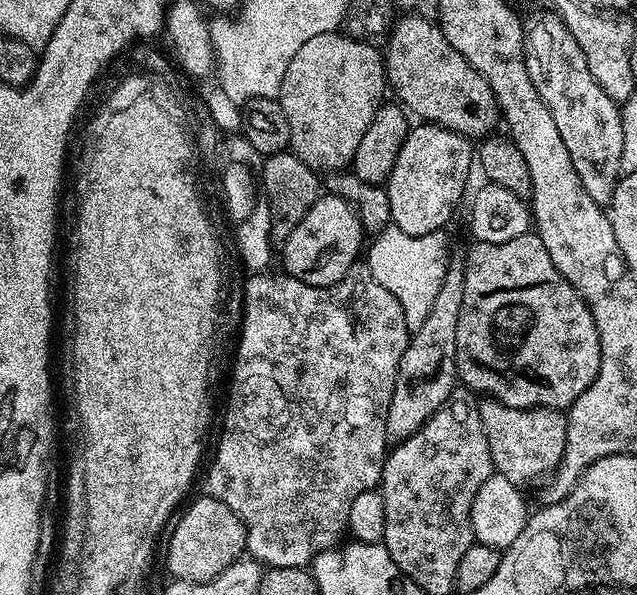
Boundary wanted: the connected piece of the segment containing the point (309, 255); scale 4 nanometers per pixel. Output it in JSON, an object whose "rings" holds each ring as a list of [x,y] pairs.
{"rings":[[[322,194],[321,198],[315,201],[315,205],[311,205],[311,209],[307,209],[303,221],[299,221],[295,225],[295,229],[291,229],[291,233],[286,237],[283,246],[280,248],[280,262],[281,259],[285,262],[285,267],[283,267],[284,274],[290,275],[292,279],[298,279],[307,285],[315,285],[316,287],[335,285],[345,276],[347,269],[351,269],[353,264],[358,262],[360,255],[357,254],[360,251],[362,254],[363,251],[361,238],[363,238],[361,222],[351,209],[351,205],[334,195]]]}

